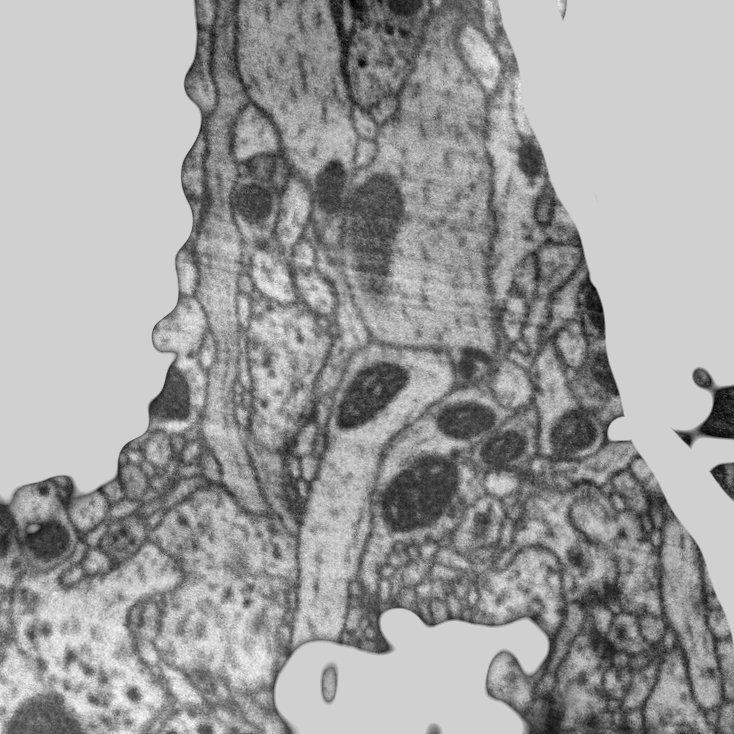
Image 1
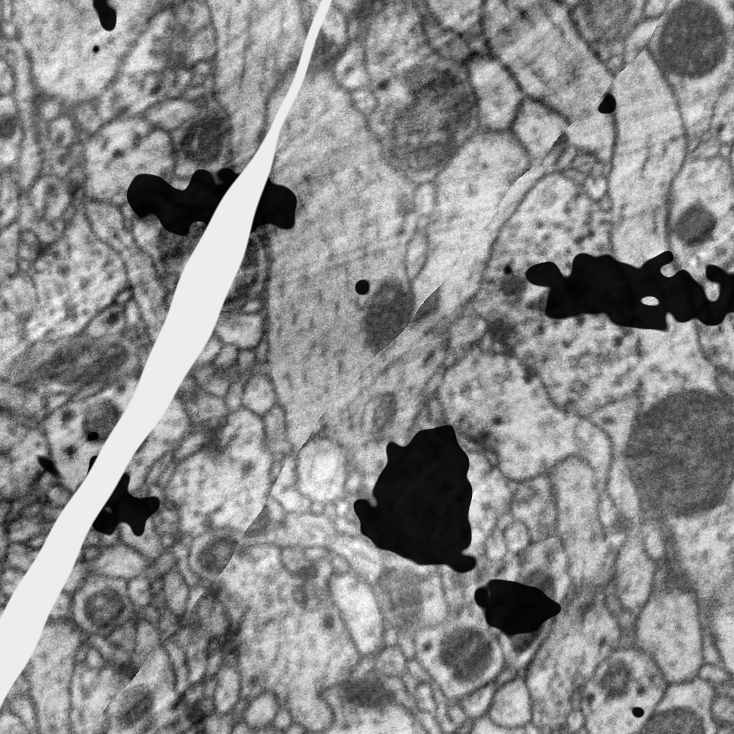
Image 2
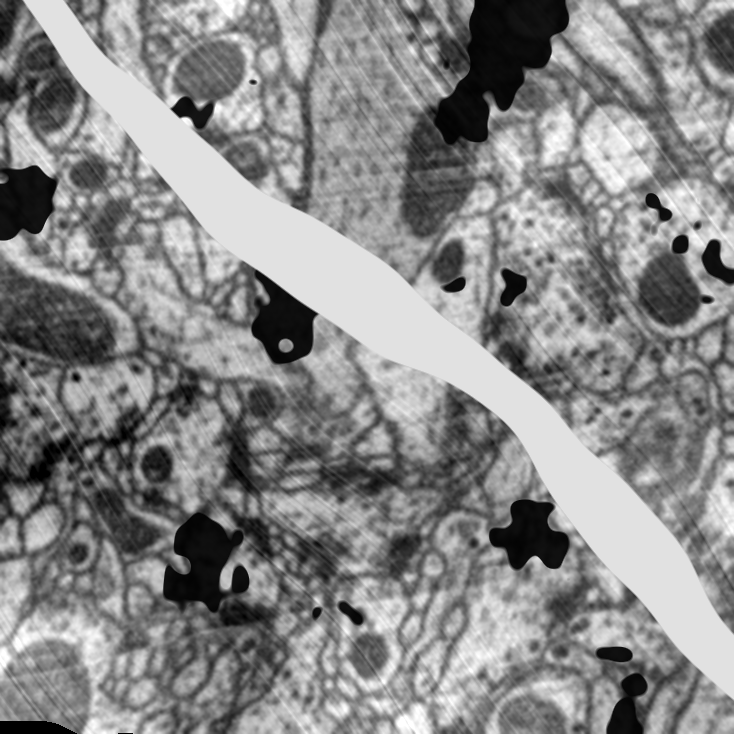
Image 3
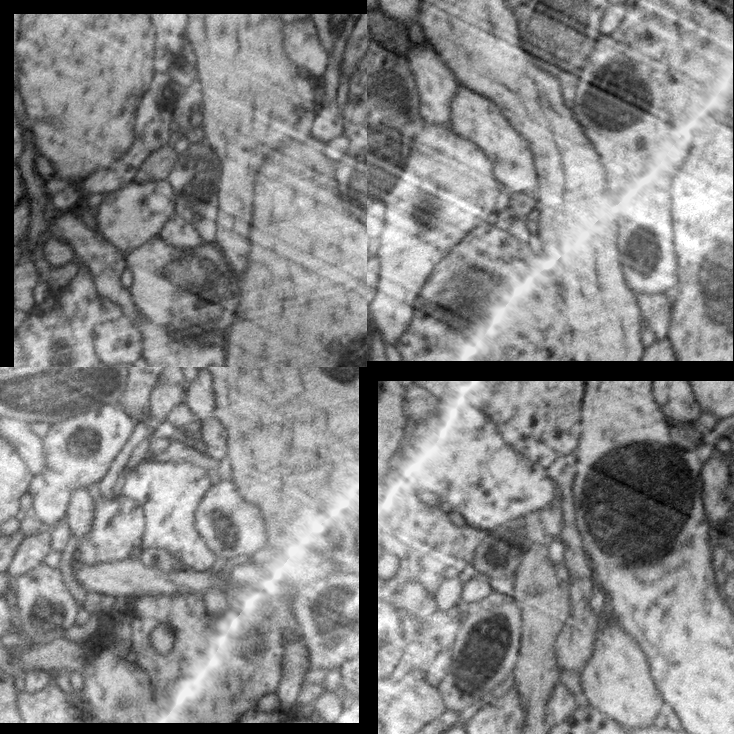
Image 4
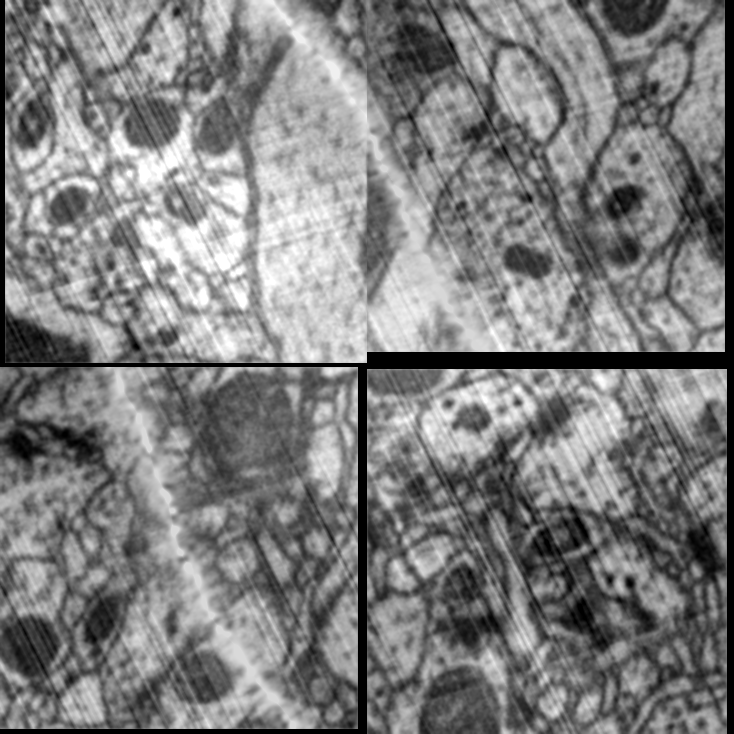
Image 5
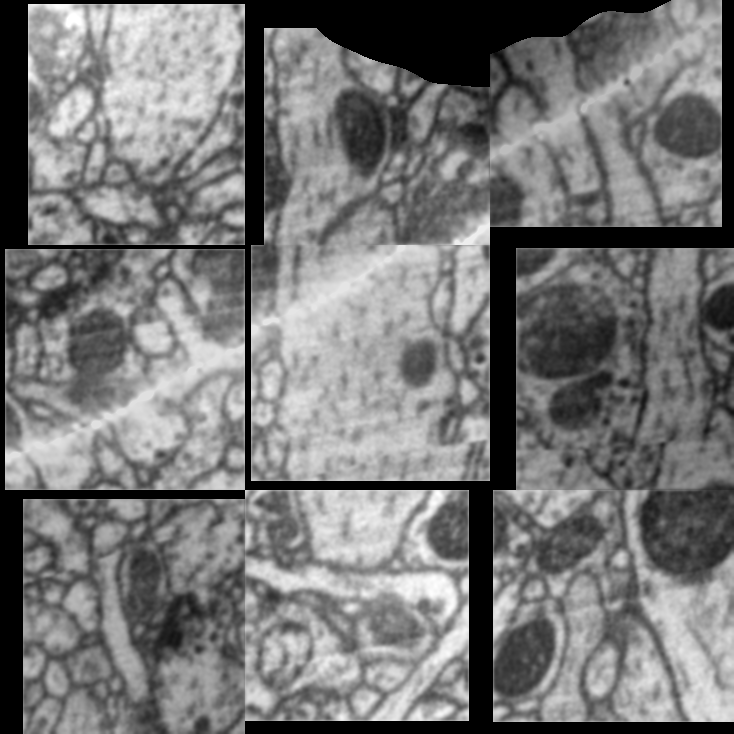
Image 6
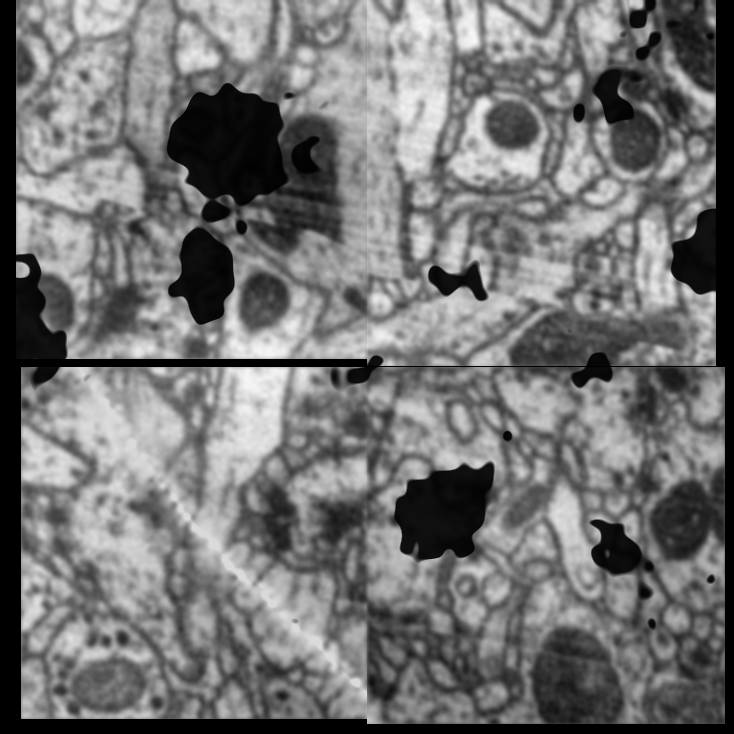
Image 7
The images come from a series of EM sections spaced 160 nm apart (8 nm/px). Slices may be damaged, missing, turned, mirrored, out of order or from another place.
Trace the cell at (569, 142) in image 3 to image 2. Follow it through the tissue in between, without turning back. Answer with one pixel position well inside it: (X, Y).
(499, 98)

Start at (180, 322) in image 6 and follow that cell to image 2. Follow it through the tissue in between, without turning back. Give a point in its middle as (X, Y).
(246, 330)

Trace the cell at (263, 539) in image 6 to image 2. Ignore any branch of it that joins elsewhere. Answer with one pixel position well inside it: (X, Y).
(322, 466)

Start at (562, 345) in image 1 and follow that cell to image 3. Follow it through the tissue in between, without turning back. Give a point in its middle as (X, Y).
(179, 236)

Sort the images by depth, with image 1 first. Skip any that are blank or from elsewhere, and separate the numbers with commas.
1, 7, 3, 5, 2, 4, 6

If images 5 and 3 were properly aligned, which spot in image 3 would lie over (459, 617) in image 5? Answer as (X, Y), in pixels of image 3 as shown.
(58, 593)

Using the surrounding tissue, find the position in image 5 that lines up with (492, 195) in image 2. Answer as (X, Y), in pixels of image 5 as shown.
(460, 129)

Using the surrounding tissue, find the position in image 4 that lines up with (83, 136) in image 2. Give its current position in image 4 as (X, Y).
(89, 194)

